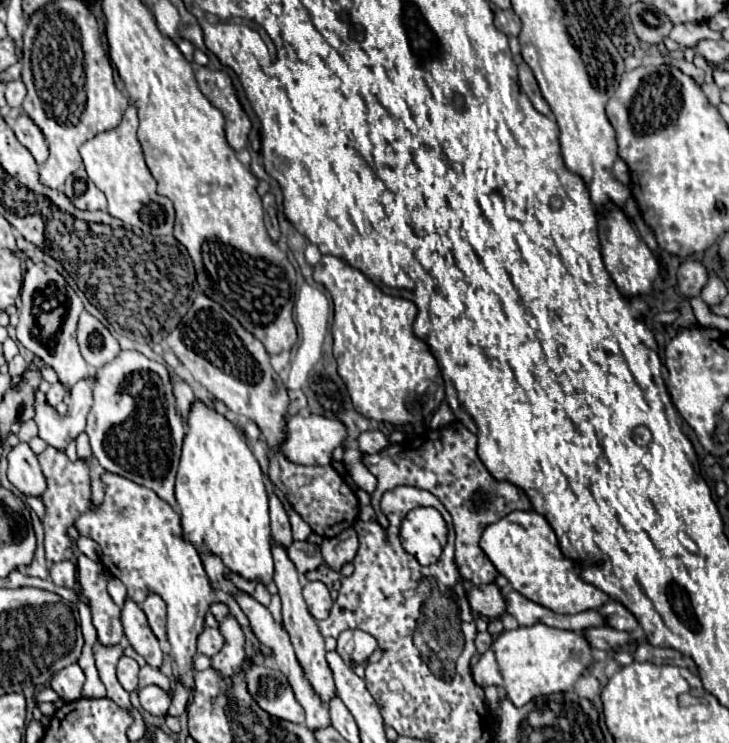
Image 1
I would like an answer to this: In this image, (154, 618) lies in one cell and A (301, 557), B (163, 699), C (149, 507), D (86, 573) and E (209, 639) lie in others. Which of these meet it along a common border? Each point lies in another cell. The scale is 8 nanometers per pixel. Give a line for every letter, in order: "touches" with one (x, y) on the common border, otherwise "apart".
A: apart
B: apart
C: touches (165, 615)
D: apart
E: apart

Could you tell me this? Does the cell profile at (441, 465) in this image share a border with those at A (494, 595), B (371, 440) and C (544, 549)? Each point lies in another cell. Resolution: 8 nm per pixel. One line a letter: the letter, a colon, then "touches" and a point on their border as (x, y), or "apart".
A: touches (481, 584)
B: touches (377, 452)
C: touches (486, 527)

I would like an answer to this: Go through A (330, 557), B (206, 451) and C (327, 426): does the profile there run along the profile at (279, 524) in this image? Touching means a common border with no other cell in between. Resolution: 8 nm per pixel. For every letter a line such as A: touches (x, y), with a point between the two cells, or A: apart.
A: apart
B: touches (269, 519)
C: apart

